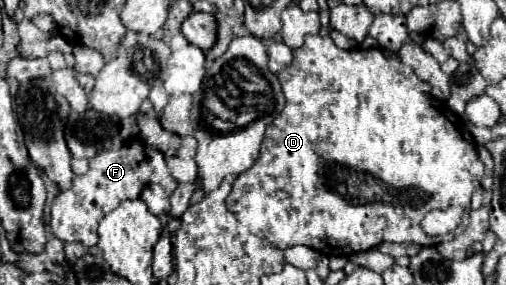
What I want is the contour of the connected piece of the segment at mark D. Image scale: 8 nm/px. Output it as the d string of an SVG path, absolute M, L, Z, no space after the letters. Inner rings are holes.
M309 35L305 37L303 45L293 51L293 63L279 73L279 81L285 95L285 107L275 117L275 121L267 127L261 155L241 175L233 179L233 195L227 199L227 209L239 219L241 225L245 225L253 235L261 237L263 241L269 241L269 245L277 249L287 249L291 245L307 245L319 253L337 253L337 255L351 255L359 251L367 251L371 247L377 247L379 243L391 241L391 243L417 243L417 245L435 245L433 237L427 237L419 221L429 213L431 209L447 209L449 205L457 205L467 209L469 199L475 189L481 187L481 177L485 173L485 165L479 159L477 149L467 141L463 135L463 127L459 125L459 117L443 103L441 99L435 99L431 105L431 99L417 89L417 75L413 69L401 63L399 55L385 53L383 49L339 49L333 45L329 37L321 35ZM409 189L417 189L421 197L415 197Z

